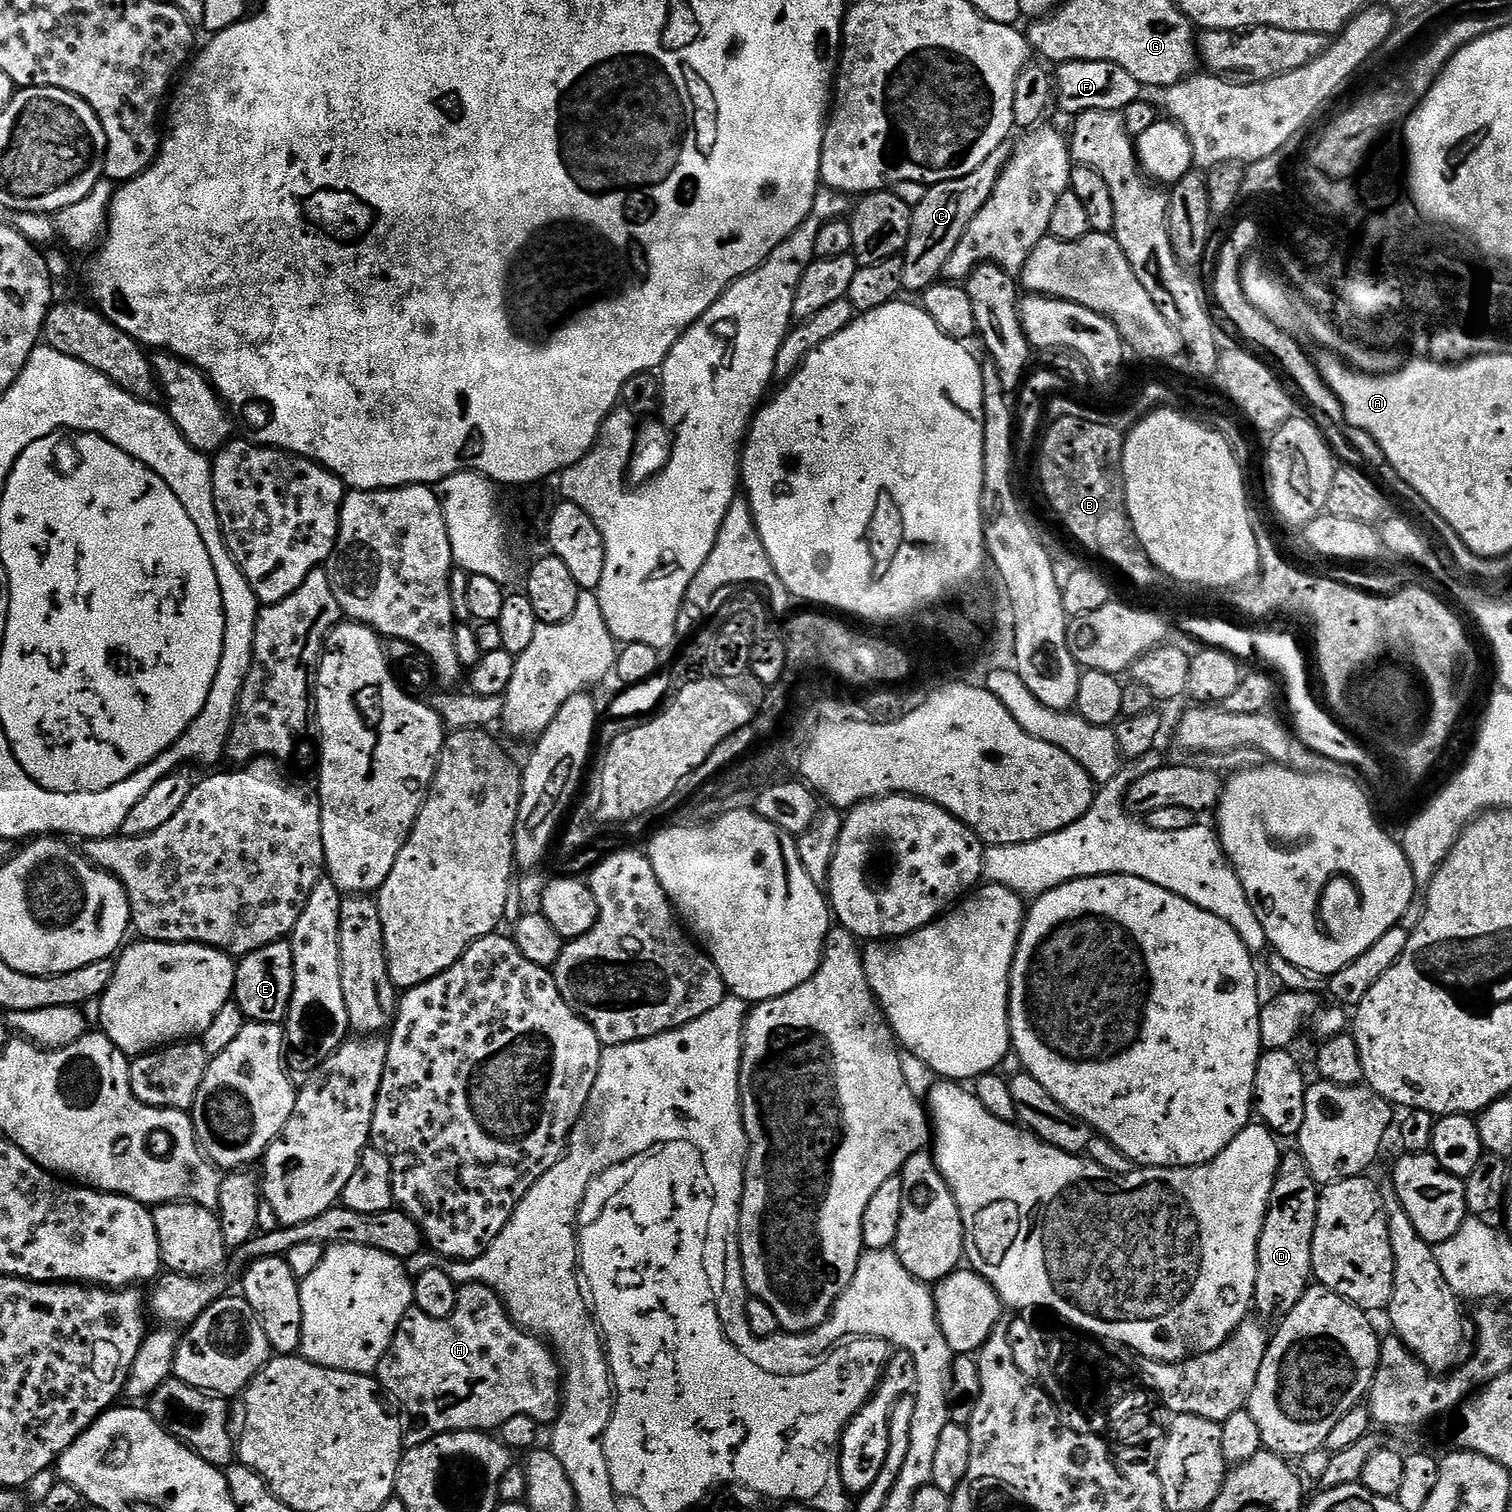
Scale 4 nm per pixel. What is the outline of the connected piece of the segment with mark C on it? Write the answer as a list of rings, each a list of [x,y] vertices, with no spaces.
[[[1011,143],[998,146],[982,166],[977,166],[966,178],[954,178],[941,184],[934,184],[928,188],[926,198],[918,202],[912,208],[912,225],[910,226],[910,238],[908,247],[902,255],[902,286],[904,292],[919,294],[924,292],[930,285],[937,283],[943,277],[946,258],[954,254],[954,246],[966,234],[966,226],[986,206],[986,202],[994,194],[994,186],[998,178],[1007,168],[1014,151]]]

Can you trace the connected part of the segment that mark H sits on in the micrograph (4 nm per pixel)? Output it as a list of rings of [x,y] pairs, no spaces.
[[[461,1284],[459,1285],[458,1306],[454,1314],[450,1314],[448,1320],[435,1320],[426,1314],[415,1310],[402,1318],[386,1354],[382,1358],[378,1369],[378,1383],[385,1393],[388,1392],[396,1399],[396,1404],[412,1419],[412,1428],[416,1432],[425,1432],[425,1437],[431,1438],[440,1436],[443,1432],[487,1432],[498,1430],[502,1422],[514,1418],[518,1414],[526,1414],[534,1418],[537,1424],[548,1426],[559,1416],[562,1407],[562,1372],[558,1367],[557,1357],[553,1349],[541,1337],[525,1332],[511,1316],[508,1315],[504,1303],[492,1288],[487,1288],[485,1284]]]

